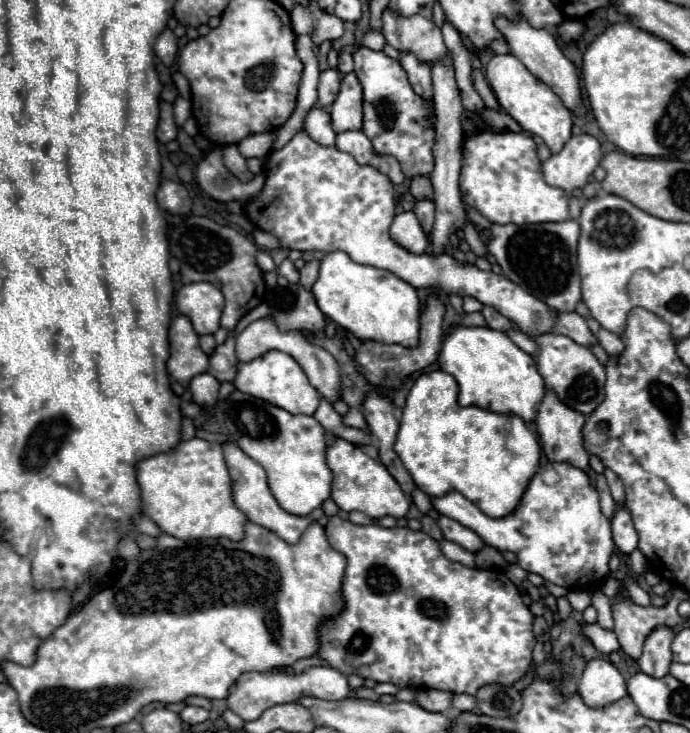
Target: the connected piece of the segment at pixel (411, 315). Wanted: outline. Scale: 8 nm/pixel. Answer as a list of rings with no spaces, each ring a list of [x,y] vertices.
[[[329,252],[321,262],[319,278],[311,286],[311,292],[321,312],[359,340],[417,344],[417,316],[421,314],[419,296],[411,284],[389,271],[357,264],[345,252]]]

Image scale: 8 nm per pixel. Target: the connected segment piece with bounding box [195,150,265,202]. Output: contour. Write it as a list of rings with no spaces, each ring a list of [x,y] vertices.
[[[219,150],[209,152],[197,164],[195,178],[201,190],[219,202],[233,202],[233,200],[245,202],[249,200],[249,196],[257,196],[257,192],[261,192],[261,184],[265,184],[265,174],[257,174],[255,178],[241,182],[225,168]]]

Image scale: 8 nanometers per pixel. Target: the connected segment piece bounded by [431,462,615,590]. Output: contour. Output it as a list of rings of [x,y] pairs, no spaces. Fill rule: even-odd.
[[[557,462],[541,468],[541,472],[531,478],[517,508],[505,518],[491,518],[483,514],[459,492],[431,498],[431,504],[439,514],[473,528],[485,544],[517,554],[517,564],[521,568],[543,576],[551,584],[565,586],[569,590],[575,590],[581,584],[581,590],[589,590],[601,584],[601,580],[609,574],[609,558],[615,550],[611,524],[605,516],[601,516],[599,494],[591,488],[587,474],[571,464]]]

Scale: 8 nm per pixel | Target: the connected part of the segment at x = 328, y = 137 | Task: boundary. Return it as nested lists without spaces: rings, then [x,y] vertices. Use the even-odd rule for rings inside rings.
[[[313,106],[307,116],[305,116],[305,122],[303,122],[303,130],[313,138],[317,140],[319,144],[325,144],[325,146],[335,146],[335,132],[331,128],[331,116],[325,108],[321,106]]]

